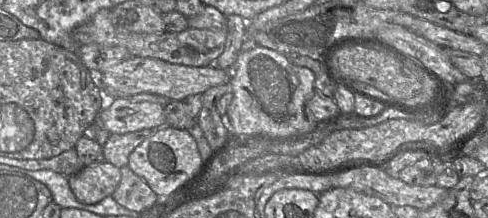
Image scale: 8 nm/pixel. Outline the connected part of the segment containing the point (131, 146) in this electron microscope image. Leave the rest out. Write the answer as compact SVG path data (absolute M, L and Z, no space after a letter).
M143 129L127 134L110 134L103 145L105 162L111 163L117 168L126 166L134 149L158 129Z

